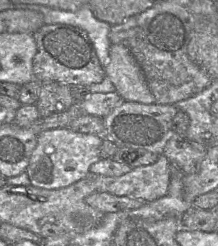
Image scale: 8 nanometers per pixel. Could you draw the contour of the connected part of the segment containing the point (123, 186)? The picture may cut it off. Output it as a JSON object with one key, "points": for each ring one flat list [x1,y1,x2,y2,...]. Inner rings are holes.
{"points":[[161,154,151,165,133,168,118,177,98,176,96,191,154,201,164,197,170,184,169,159]]}

